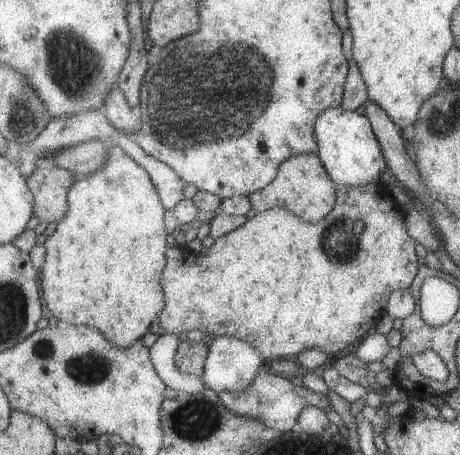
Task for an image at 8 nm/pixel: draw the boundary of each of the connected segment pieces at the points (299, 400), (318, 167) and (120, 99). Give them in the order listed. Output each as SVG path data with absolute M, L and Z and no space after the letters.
M259 373L251 386L245 390L223 391L219 393L219 396L223 404L235 414L259 419L265 427L273 428L286 435L295 426L295 422L298 422L304 408L319 407L324 411L332 408L327 395L313 392L305 386L297 386L283 376L271 374Z
M301 153L287 159L280 167L277 178L265 188L255 191L250 195L250 199L256 213L283 207L307 222L316 223L334 210L338 203L338 187L339 185L329 176L319 155Z
M115 88L109 93L104 112L109 120L125 134L137 136L141 132L141 105L132 107L120 88Z

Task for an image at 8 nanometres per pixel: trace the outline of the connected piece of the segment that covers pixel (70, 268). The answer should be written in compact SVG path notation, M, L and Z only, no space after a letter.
M117 145L116 147L110 146L110 157L106 165L99 169L97 172L80 178L78 182L71 187L70 211L67 212L66 218L60 221L57 232L50 236L45 241L46 258L41 270L43 271L43 294L44 299L47 301L49 313L59 320L61 324L69 325L87 325L99 329L115 346L121 348L131 348L138 340L141 340L147 332L151 332L153 321L159 318L160 314L165 310L165 292L163 292L163 268L167 264L166 252L172 245L173 236L167 232L165 226L165 210L167 209L162 195L156 184L150 177L150 172L143 168L132 156L129 156L123 147Z

